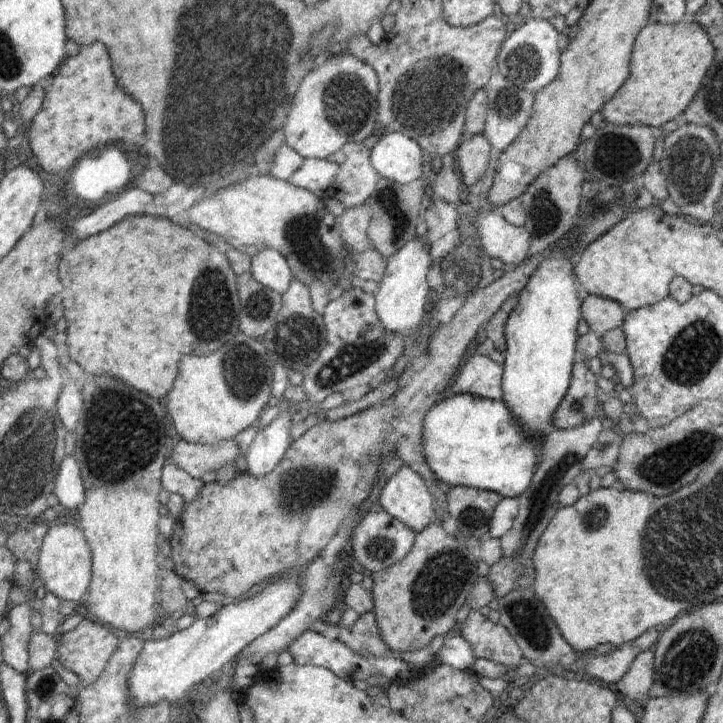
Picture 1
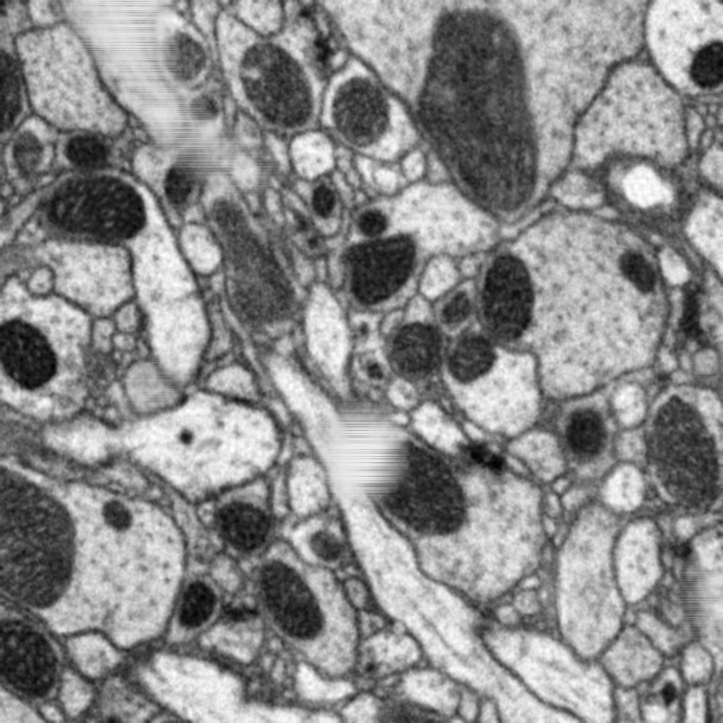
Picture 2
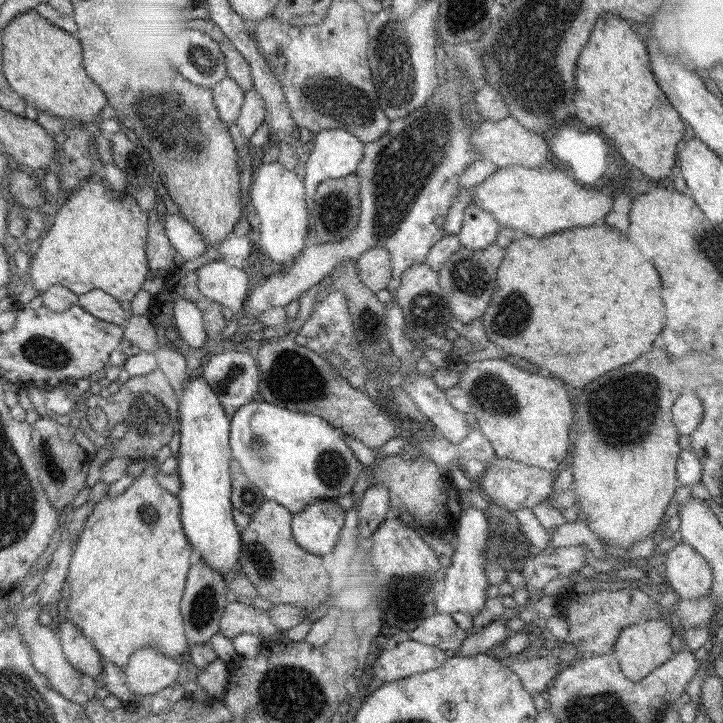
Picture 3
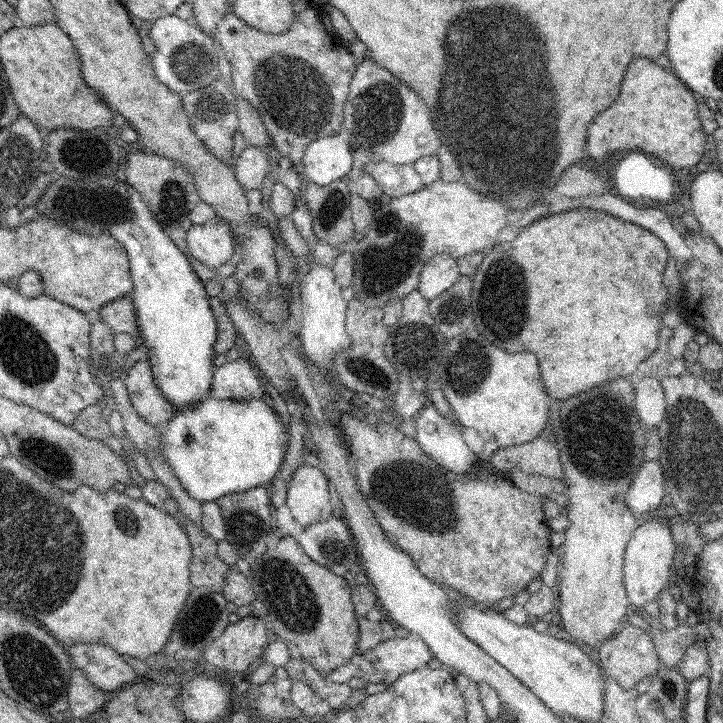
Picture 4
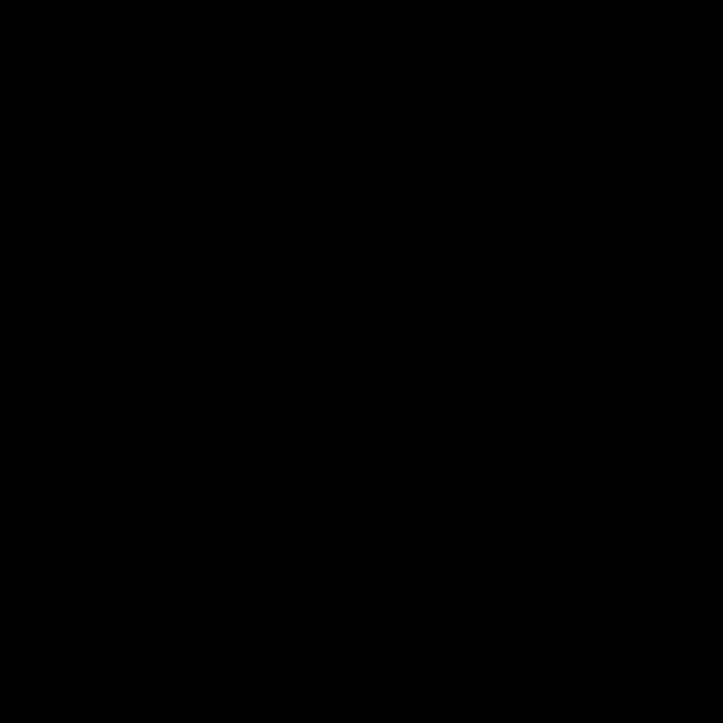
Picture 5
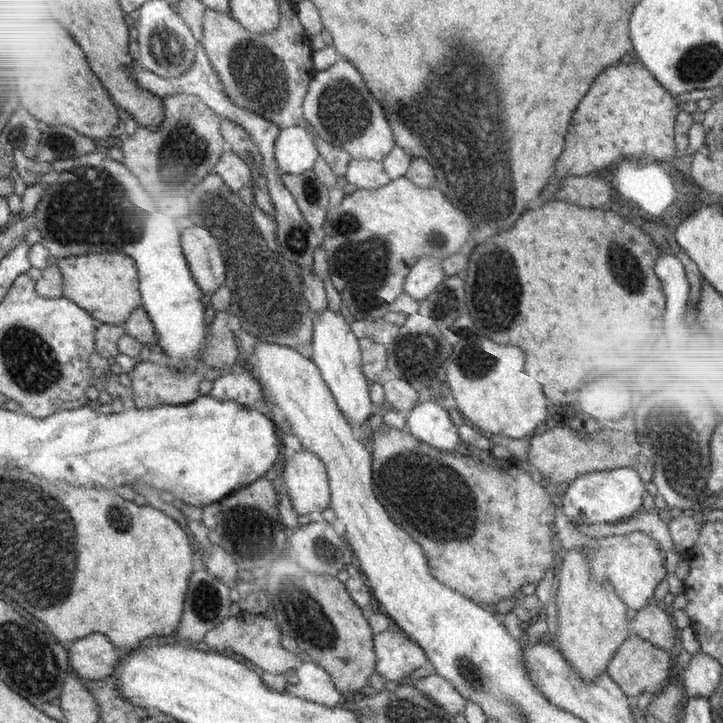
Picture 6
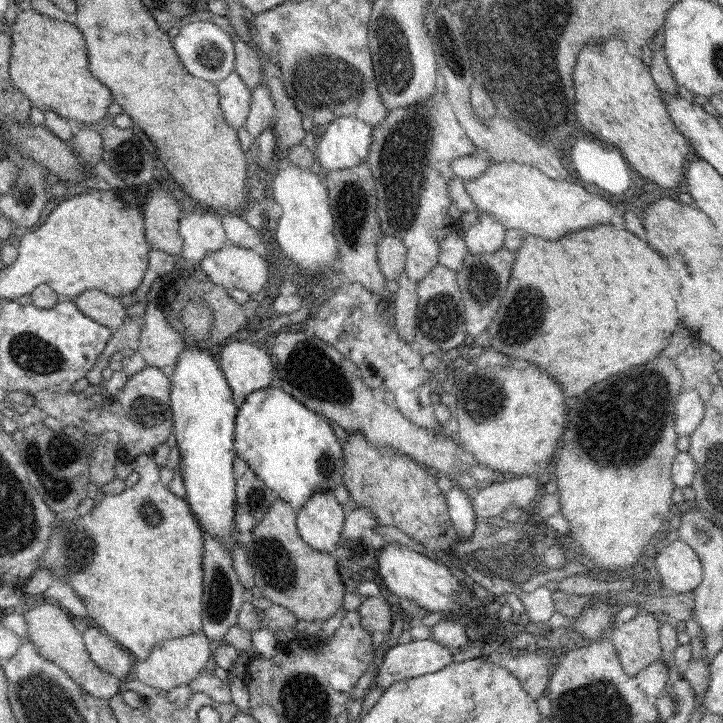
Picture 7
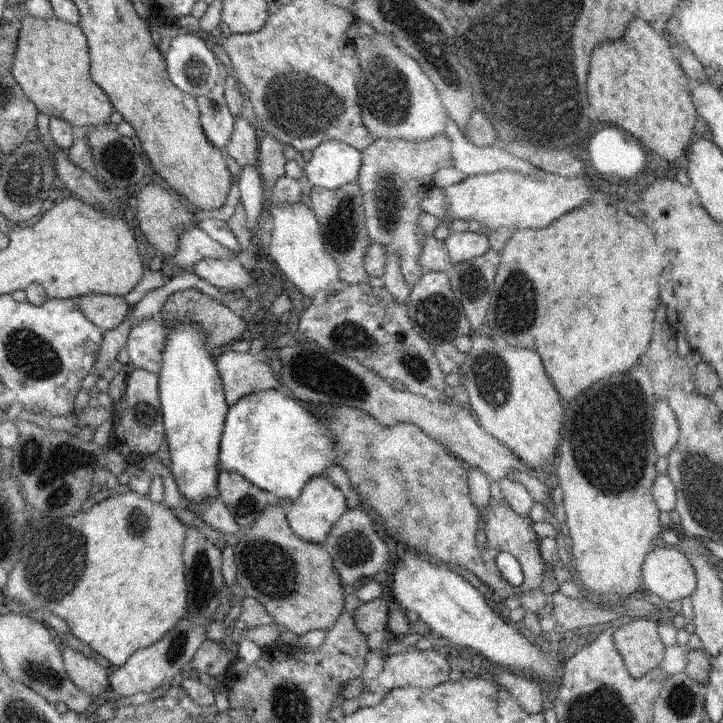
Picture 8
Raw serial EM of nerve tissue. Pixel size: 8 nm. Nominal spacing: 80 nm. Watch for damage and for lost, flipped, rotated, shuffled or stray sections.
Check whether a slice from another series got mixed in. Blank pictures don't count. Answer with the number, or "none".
none

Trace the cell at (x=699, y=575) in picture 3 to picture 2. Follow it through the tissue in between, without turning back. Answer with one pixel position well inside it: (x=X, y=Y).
(x=639, y=570)

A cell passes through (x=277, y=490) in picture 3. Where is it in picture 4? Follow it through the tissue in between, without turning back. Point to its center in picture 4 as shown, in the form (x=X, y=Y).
(x=215, y=448)

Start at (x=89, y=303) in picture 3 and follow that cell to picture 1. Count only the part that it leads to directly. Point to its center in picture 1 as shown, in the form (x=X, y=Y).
(x=600, y=314)

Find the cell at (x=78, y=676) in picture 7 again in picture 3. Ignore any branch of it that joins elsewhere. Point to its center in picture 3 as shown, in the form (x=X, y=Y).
(x=48, y=655)

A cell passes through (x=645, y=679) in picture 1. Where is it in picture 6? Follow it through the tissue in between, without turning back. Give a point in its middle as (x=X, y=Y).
(x=81, y=712)

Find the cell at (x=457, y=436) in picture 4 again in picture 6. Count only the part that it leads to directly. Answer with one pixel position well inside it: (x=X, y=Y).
(x=429, y=422)

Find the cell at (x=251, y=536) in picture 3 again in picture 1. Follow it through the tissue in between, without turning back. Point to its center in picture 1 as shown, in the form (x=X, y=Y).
(x=418, y=598)

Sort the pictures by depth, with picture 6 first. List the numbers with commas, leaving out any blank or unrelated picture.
6, 2, 4, 1, 8, 7, 3

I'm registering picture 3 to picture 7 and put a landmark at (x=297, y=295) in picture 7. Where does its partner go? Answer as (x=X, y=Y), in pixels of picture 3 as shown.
(x=275, y=309)

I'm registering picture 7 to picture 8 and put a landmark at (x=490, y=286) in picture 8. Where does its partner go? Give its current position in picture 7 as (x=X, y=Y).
(x=499, y=295)

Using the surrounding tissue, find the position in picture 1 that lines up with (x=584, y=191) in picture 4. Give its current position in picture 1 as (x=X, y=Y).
(x=145, y=194)

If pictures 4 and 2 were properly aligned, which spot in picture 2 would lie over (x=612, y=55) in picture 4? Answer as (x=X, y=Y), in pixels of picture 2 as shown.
(x=596, y=47)

